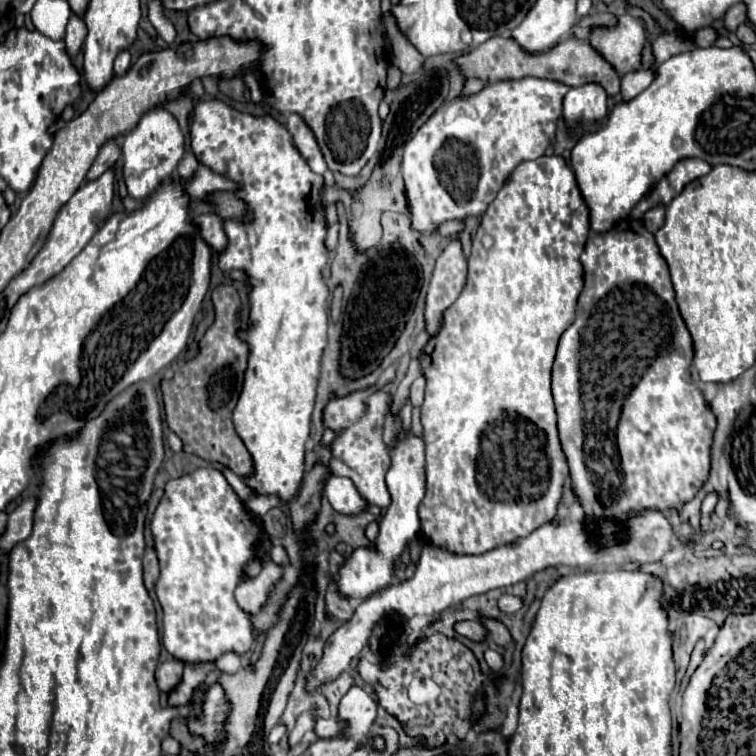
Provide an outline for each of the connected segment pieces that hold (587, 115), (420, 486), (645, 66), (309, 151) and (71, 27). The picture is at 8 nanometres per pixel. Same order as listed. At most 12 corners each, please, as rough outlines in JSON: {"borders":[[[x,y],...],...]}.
{"borders":[[[598,84],[570,88],[562,116],[570,130],[580,120],[606,116],[606,92]],[[400,434],[390,448],[392,502],[370,546],[332,576],[352,600],[392,582],[394,564],[420,530],[424,442]],[[650,42],[642,54],[642,68],[626,74],[620,94],[624,102],[636,98],[654,80]],[[288,114],[286,126],[316,174],[328,166],[316,136],[302,116]],[[72,14],[66,26],[66,48],[76,56],[84,44],[84,20]]]}

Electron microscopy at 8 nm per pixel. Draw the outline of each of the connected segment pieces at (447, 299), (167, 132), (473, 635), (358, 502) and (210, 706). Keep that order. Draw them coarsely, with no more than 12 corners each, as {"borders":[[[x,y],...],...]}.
{"borders":[[[454,238],[436,260],[426,330],[440,330],[444,308],[466,282],[466,256]],[[164,108],[124,136],[122,172],[144,200],[174,174],[184,134]],[[476,620],[456,622],[454,630],[470,640],[484,640],[484,626]],[[330,476],[324,494],[334,510],[362,514],[368,502],[348,478]],[[220,684],[204,694],[204,716],[188,720],[208,742],[222,736],[230,710]]]}

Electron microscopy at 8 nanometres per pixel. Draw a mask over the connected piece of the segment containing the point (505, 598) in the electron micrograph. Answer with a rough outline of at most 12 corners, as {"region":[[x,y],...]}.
{"region":[[502,594],[498,600],[501,612],[511,614],[522,607],[522,600],[510,594]]}

